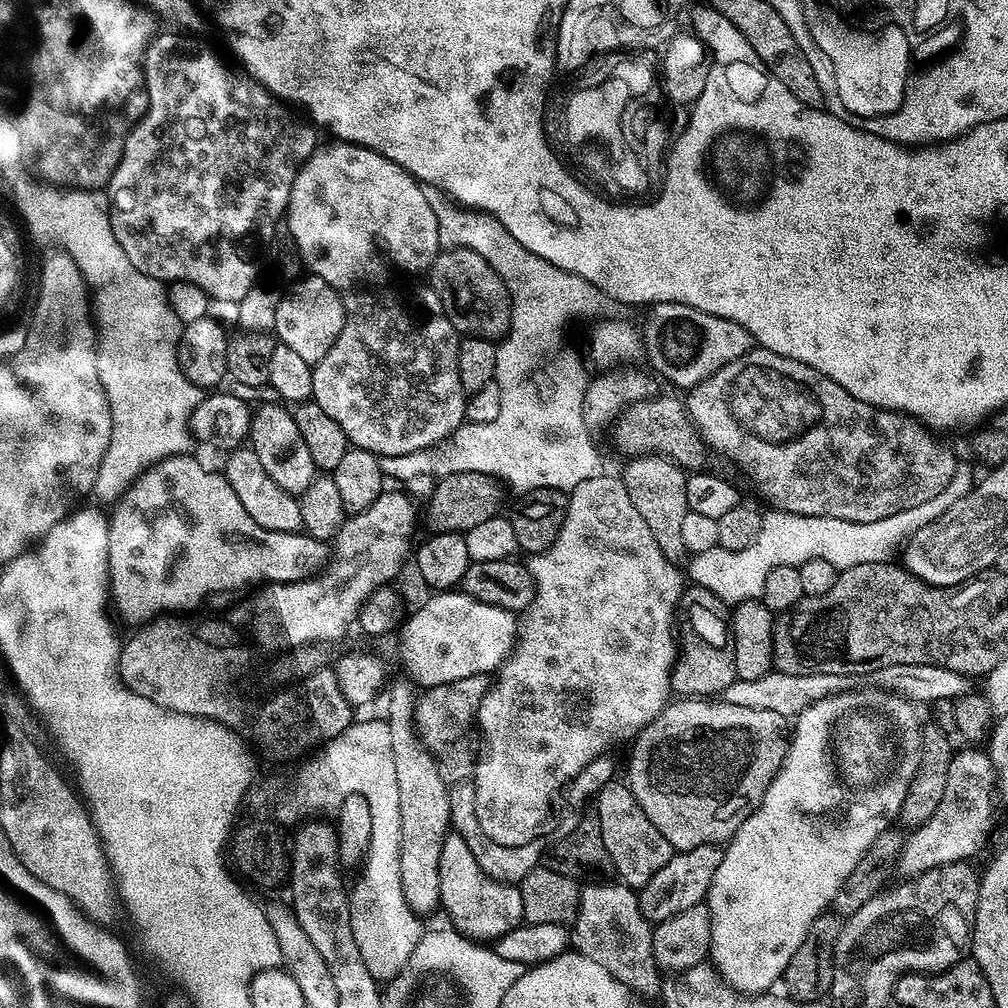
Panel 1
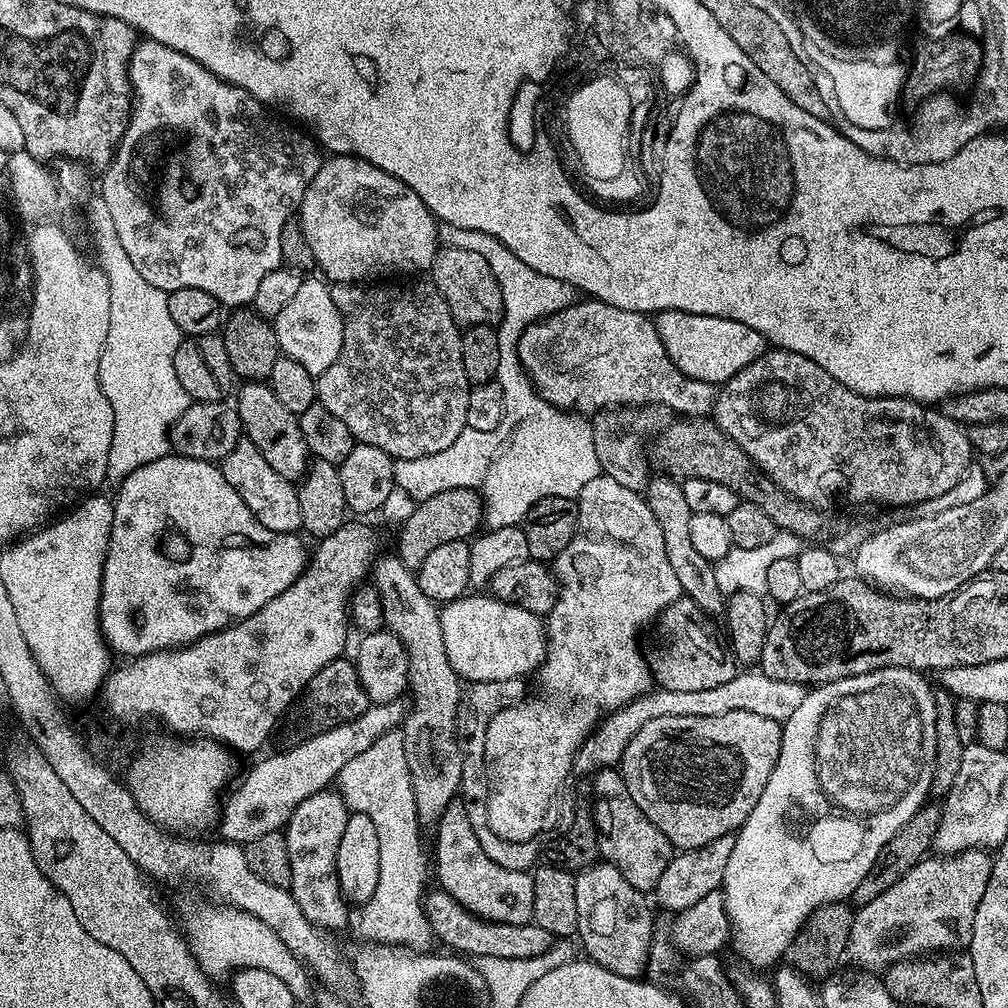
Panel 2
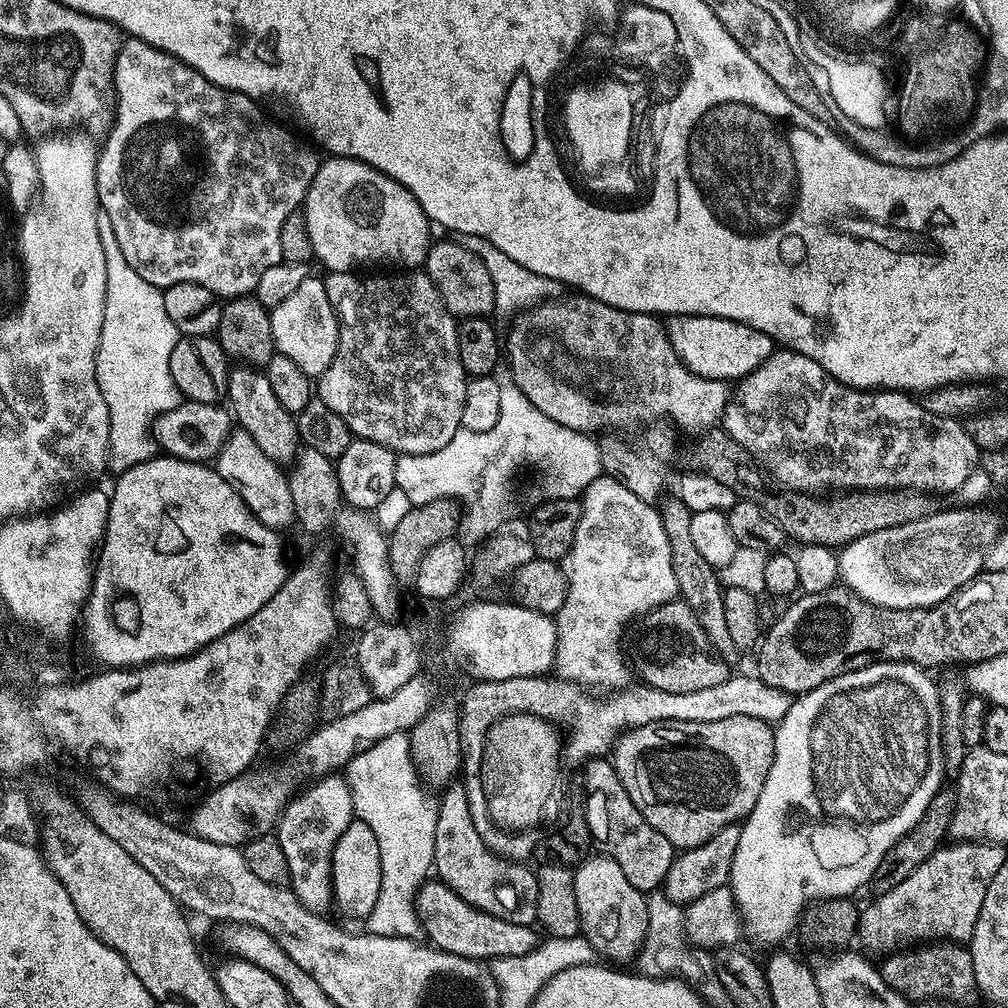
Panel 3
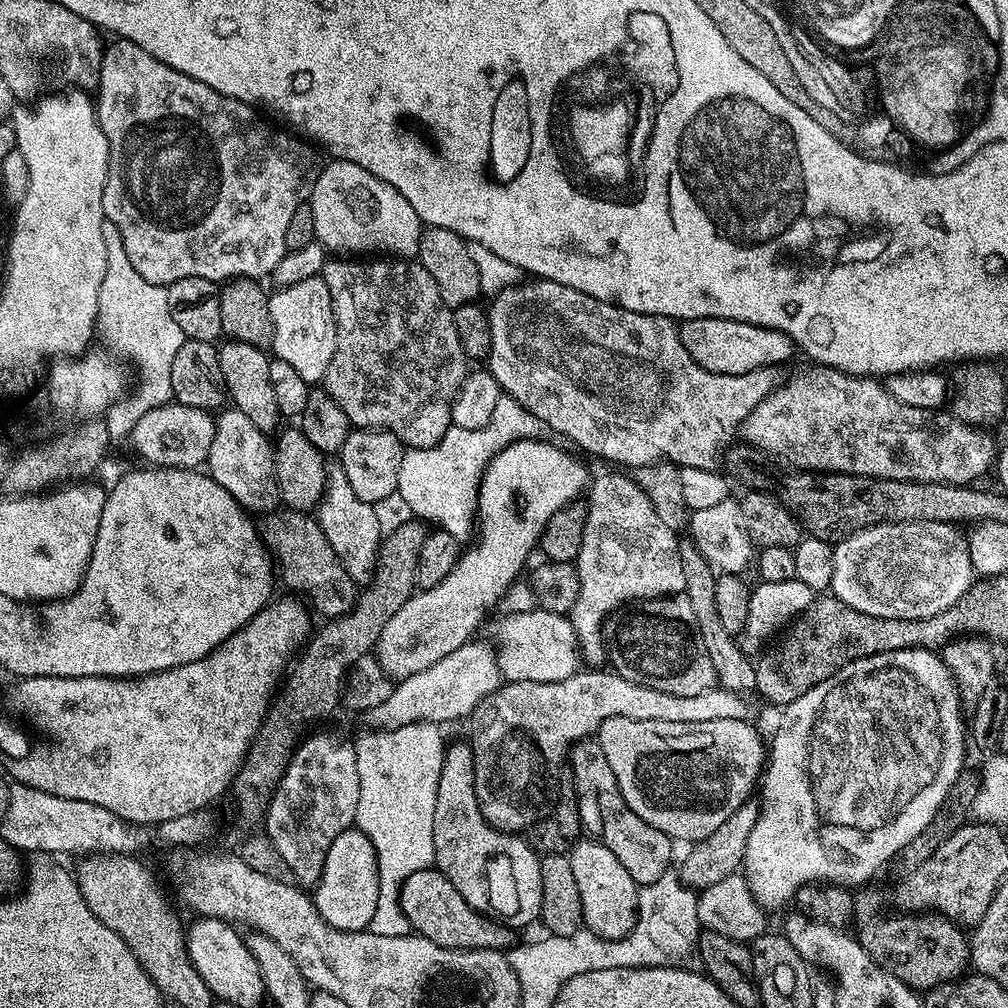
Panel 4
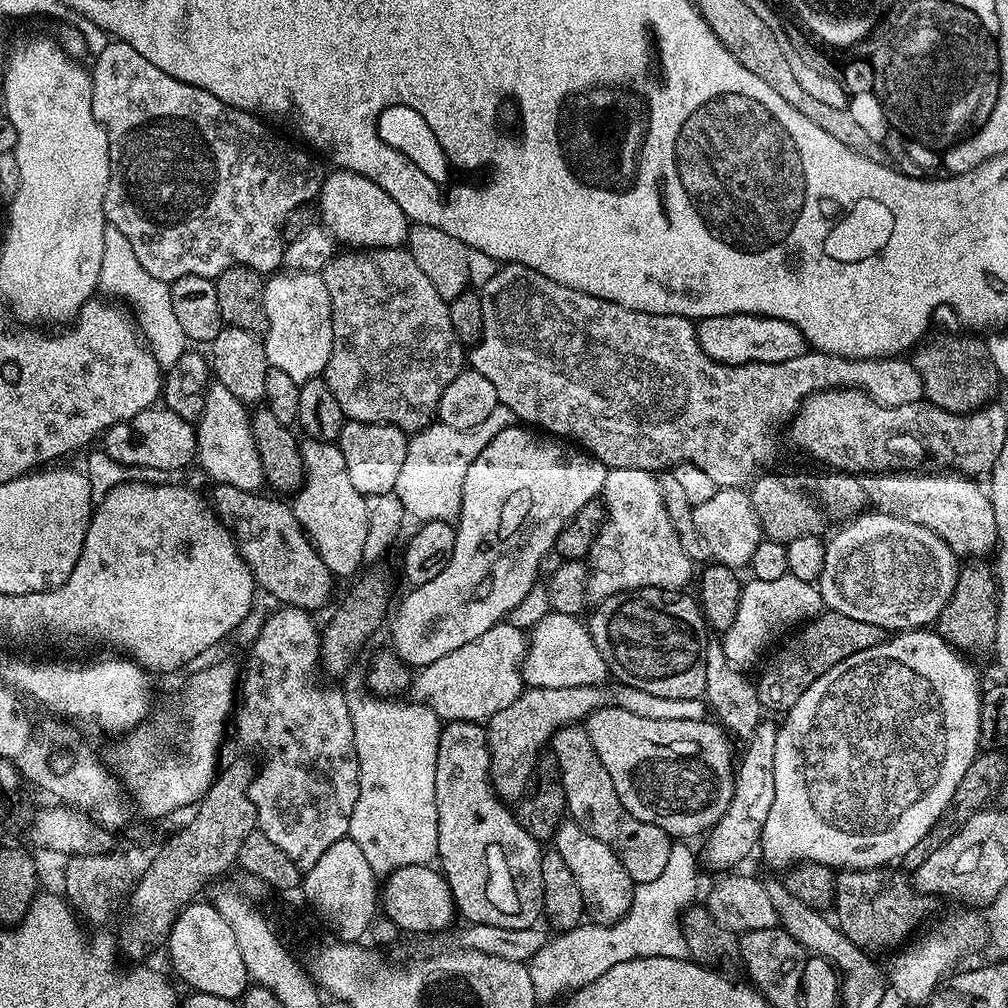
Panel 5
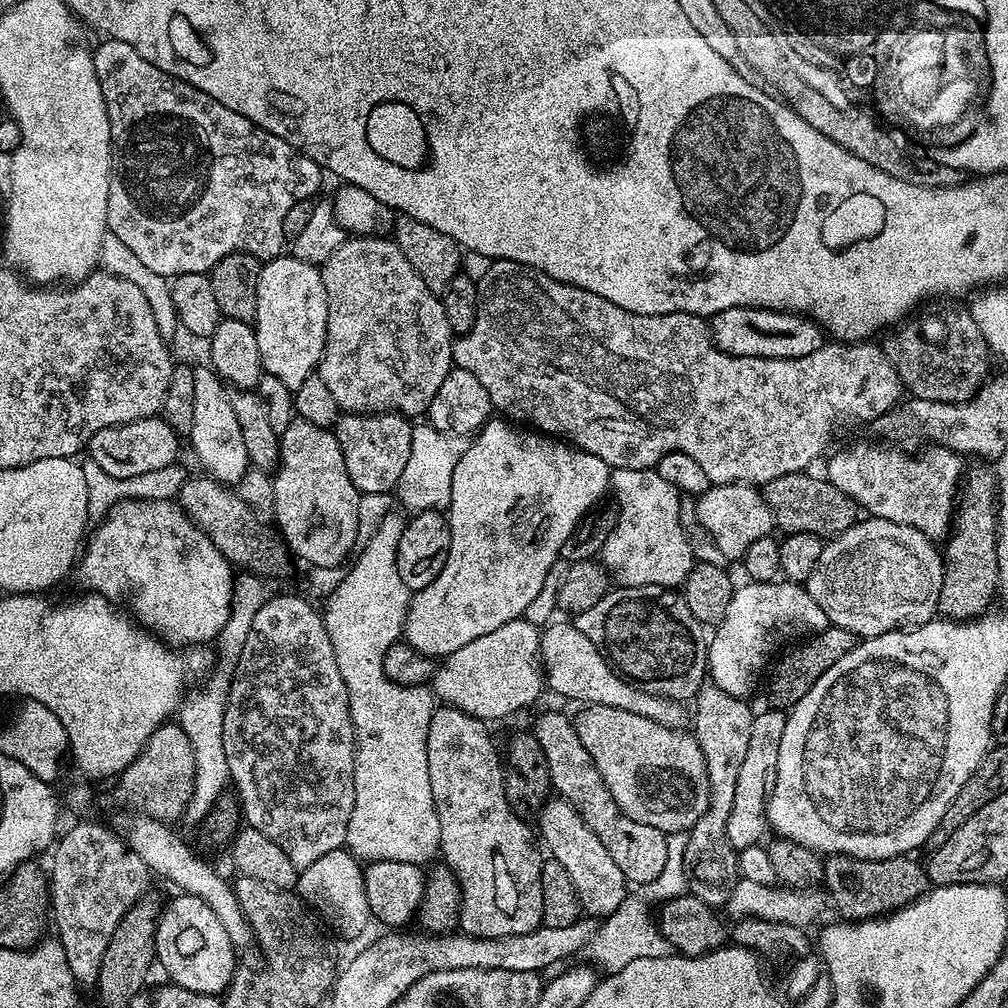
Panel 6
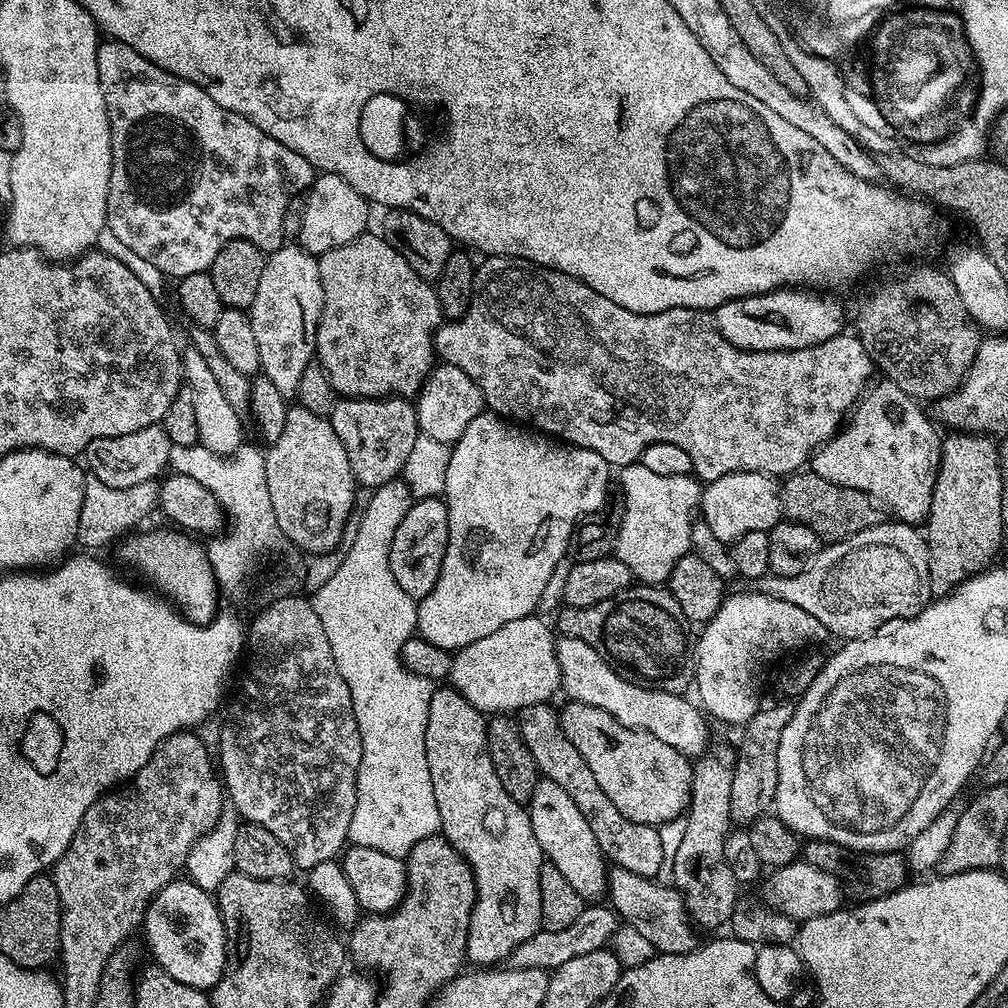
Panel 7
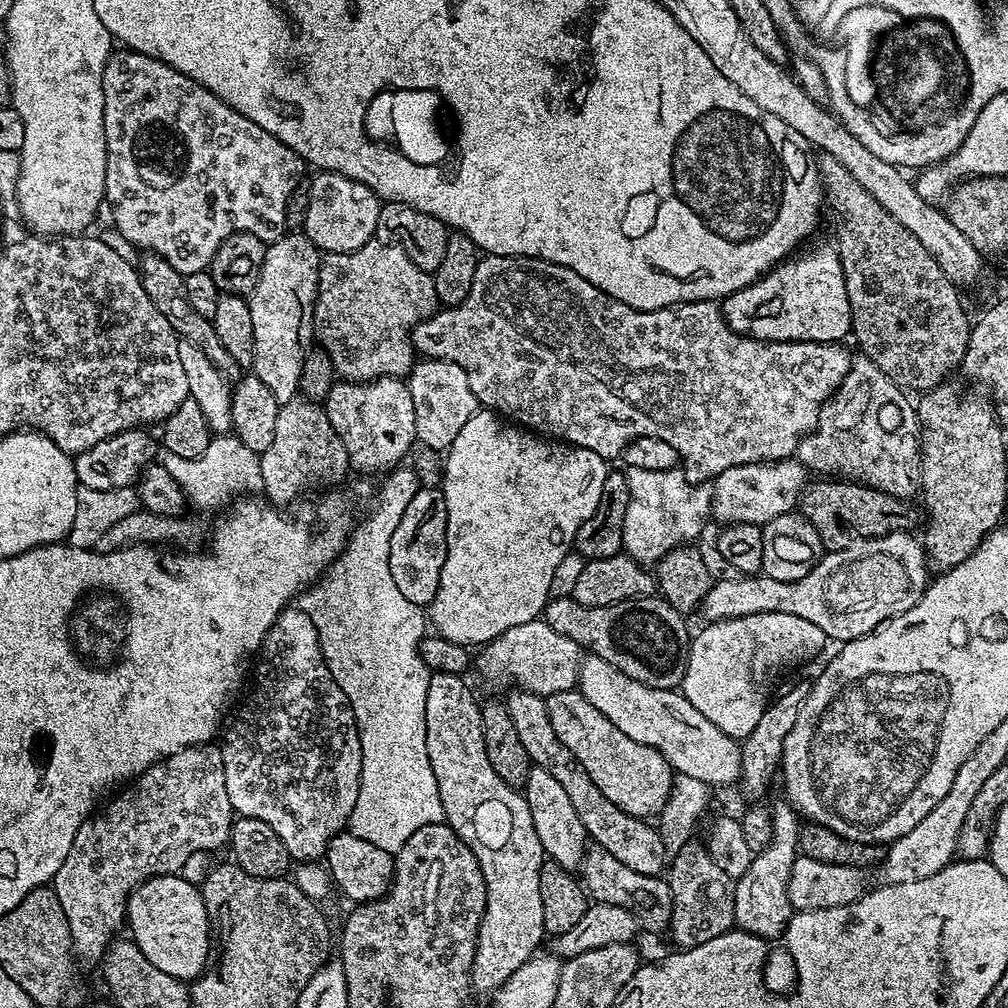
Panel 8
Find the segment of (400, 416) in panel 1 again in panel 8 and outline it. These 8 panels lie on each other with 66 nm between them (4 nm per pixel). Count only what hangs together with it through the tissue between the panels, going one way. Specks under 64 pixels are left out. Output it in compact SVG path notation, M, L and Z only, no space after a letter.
M374 238L350 254L329 252L321 259L312 330L315 343L330 354L330 362L334 362L334 370L340 380L362 384L366 380L380 380L384 376L407 377L414 363L412 332L436 311L438 301L431 275L418 270L418 266L406 258L406 250L396 244L384 244Z

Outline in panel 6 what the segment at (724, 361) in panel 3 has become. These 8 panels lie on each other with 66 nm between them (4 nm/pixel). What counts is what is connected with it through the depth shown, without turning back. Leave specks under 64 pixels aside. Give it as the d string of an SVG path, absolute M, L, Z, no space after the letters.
M731 308L722 310L710 317L712 341L716 347L731 356L749 356L750 358L802 358L814 354L826 343L826 333L815 320L795 312L775 312L773 308Z

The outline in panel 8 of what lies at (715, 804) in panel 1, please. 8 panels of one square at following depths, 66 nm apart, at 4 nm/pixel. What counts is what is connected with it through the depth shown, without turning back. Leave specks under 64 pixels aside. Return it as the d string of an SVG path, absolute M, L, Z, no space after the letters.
M579 690L559 692L547 697L550 726L554 726L554 734L558 734L558 742L574 754L576 763L590 774L590 782L618 806L631 816L656 818L666 806L672 794L674 769L668 759L658 750L646 746L642 742L634 742L634 738L626 738L606 714L594 710L594 706Z

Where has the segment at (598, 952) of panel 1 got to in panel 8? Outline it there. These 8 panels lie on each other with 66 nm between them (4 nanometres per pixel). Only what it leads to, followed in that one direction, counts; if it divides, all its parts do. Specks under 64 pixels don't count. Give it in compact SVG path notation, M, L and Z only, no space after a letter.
M533 766L528 771L522 791L524 800L530 806L530 818L534 818L534 830L538 830L538 842L542 842L545 857L569 870L579 869L584 863L584 853L590 847L588 832L582 826L582 818L578 818L578 810L574 810L574 802L570 802L566 789L558 783L558 778Z

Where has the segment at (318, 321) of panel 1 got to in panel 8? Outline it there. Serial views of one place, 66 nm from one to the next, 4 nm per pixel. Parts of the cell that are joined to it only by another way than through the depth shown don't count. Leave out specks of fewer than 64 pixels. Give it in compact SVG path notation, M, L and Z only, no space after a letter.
M285 231L284 235L267 245L266 258L262 262L262 274L258 274L258 286L254 286L248 300L250 318L254 321L254 358L250 368L270 390L270 394L274 394L274 398L280 405L290 402L290 398L294 398L299 393L302 358L306 358L308 349L314 344L312 315L321 259L320 249L314 246L314 242L308 240L303 231Z

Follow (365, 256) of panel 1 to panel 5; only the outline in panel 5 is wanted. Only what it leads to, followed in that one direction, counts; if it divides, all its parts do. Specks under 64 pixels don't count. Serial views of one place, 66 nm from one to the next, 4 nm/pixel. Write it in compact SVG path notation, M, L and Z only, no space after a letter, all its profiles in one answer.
M332 170L325 175L318 197L318 216L323 227L341 245L352 250L399 248L407 241L410 227L402 206L398 206L398 202L394 202L378 182L370 182L370 178L347 170Z

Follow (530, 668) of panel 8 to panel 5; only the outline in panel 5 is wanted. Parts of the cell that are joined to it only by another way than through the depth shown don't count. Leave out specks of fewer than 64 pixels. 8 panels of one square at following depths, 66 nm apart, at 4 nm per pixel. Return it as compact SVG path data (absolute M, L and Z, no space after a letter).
M501 622L495 624L486 634L474 638L474 642L466 642L466 646L458 646L458 650L450 650L446 658L438 658L438 662L430 662L424 668L415 673L410 696L413 701L426 705L434 714L438 714L441 721L465 720L475 724L486 722L498 710L506 710L510 702L514 702L524 691L524 651L528 648L526 632L520 628Z

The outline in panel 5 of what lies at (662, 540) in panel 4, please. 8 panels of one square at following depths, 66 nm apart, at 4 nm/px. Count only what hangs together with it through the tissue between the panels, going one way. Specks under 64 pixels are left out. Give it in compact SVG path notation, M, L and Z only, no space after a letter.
M609 468L602 499L606 513L604 524L594 538L594 546L586 557L588 566L588 598L599 602L607 596L619 592L635 593L637 588L684 588L692 576L694 561L687 556L675 533L674 525L664 505L664 489L661 481L646 470L630 470L629 468Z

